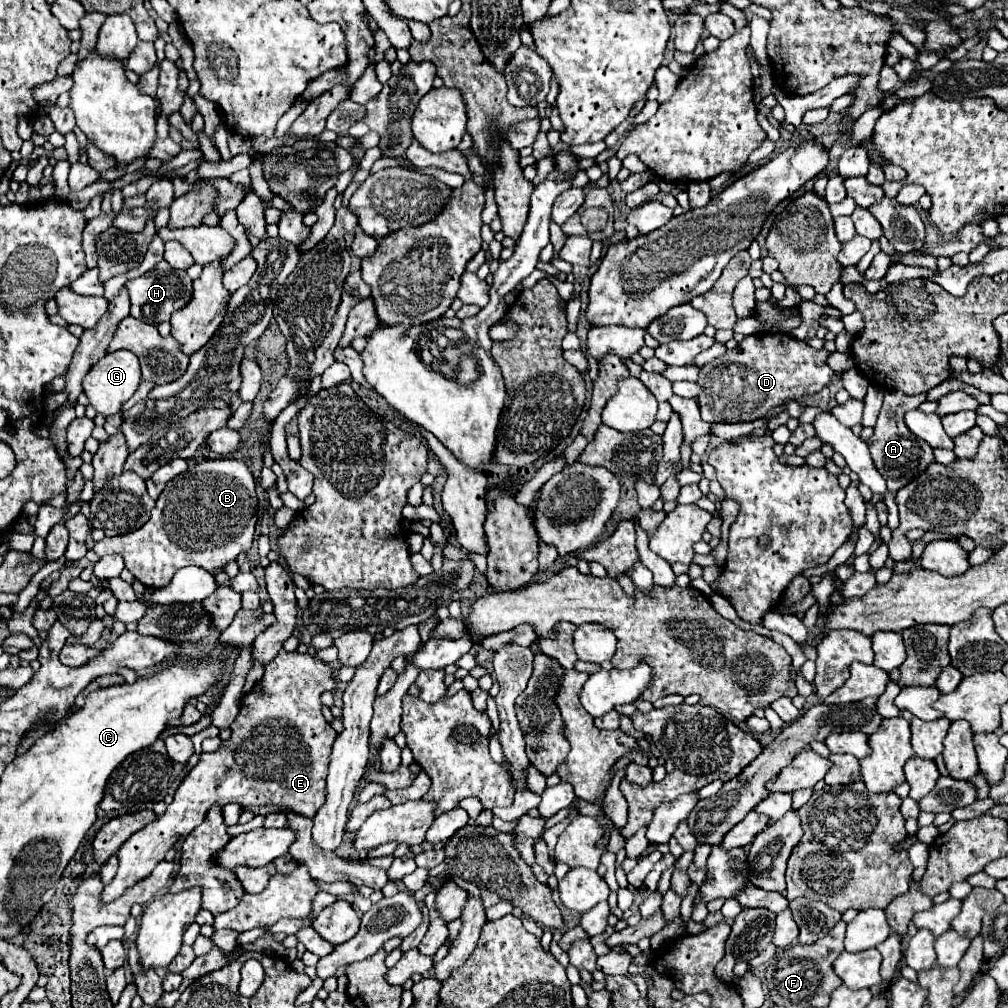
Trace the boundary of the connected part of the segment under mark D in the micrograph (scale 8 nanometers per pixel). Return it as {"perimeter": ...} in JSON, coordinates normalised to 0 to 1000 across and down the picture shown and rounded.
{"perimeter":[[[746,331],[740,333],[732,345],[722,347],[720,351],[708,355],[706,359],[696,363],[692,381],[696,383],[696,389],[692,391],[694,411],[698,419],[740,419],[750,417],[762,411],[764,405],[776,401],[784,395],[794,395],[800,391],[813,389],[825,375],[827,367],[819,361],[821,349],[819,347],[808,347],[800,339],[794,339],[782,331]]]}

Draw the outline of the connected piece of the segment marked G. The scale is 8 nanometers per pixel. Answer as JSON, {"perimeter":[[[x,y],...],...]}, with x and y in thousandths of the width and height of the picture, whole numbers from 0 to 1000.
{"perimeter":[[[127,347],[107,349],[103,355],[99,355],[95,359],[95,363],[91,363],[91,367],[81,377],[81,385],[83,385],[83,391],[87,393],[89,401],[93,403],[95,409],[99,409],[103,413],[119,409],[121,399],[125,399],[135,389],[137,381],[139,381],[139,361],[137,361],[137,355],[133,351],[129,351]]]}

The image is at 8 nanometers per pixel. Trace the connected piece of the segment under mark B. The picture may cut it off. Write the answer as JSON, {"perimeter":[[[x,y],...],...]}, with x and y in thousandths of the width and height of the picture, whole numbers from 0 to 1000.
{"perimeter":[[[212,454],[212,456],[202,456],[194,460],[190,466],[185,466],[177,474],[169,476],[155,496],[155,502],[151,506],[149,516],[133,528],[121,530],[121,532],[111,532],[103,534],[93,542],[93,548],[97,552],[115,548],[121,550],[125,563],[133,569],[135,575],[139,575],[147,583],[163,583],[169,579],[171,571],[183,563],[183,562],[198,562],[206,565],[208,569],[218,569],[220,563],[226,558],[232,558],[236,550],[244,548],[250,542],[252,536],[252,522],[254,522],[254,512],[256,508],[256,494],[252,486],[252,474],[248,466],[244,464],[242,458],[238,456],[228,456],[228,454]]]}

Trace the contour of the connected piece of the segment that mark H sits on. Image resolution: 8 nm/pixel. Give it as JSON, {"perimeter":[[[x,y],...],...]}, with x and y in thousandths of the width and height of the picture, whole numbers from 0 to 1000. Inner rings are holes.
{"perimeter":[[[163,258],[159,262],[155,262],[155,266],[151,266],[143,274],[125,278],[123,286],[127,288],[129,298],[131,298],[129,313],[133,313],[133,315],[137,315],[141,319],[149,319],[149,321],[159,321],[159,319],[167,317],[171,313],[171,310],[185,304],[188,294],[190,294],[190,278],[185,272],[185,268],[173,268]]]}

